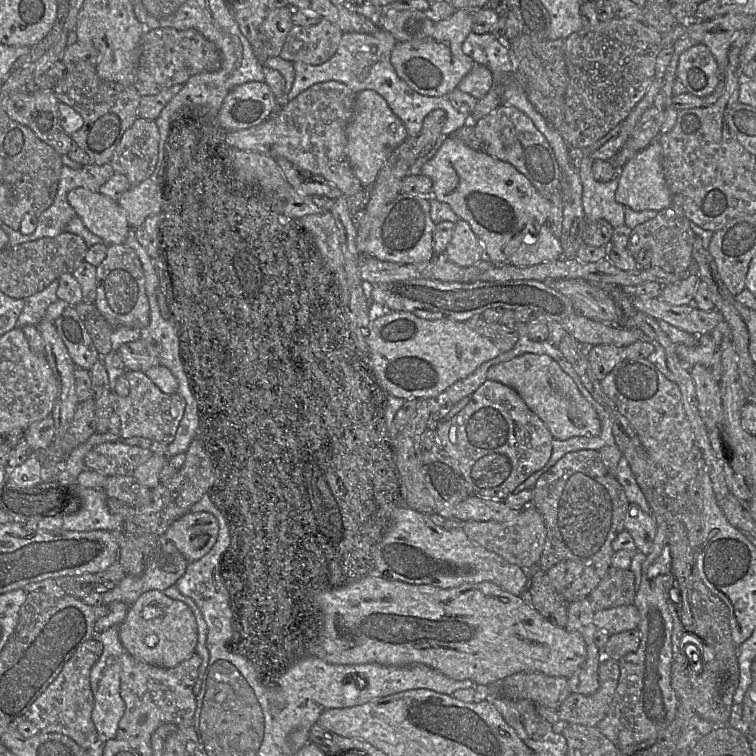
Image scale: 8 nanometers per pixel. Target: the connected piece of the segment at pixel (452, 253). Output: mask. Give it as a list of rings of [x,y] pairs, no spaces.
[[[459,219],[455,223],[452,239],[449,242],[445,257],[459,266],[472,266],[483,258],[487,258],[484,246],[470,225]]]

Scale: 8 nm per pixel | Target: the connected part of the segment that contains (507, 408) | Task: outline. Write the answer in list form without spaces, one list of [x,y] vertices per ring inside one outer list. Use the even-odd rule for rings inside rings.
[[[487,379],[472,395],[467,405],[452,419],[433,421],[441,448],[457,461],[471,495],[505,500],[518,485],[542,469],[552,455],[553,436],[544,422],[529,409],[513,388]]]

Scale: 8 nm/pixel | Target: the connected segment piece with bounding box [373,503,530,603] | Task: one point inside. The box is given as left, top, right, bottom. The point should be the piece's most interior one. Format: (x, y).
(416, 549)

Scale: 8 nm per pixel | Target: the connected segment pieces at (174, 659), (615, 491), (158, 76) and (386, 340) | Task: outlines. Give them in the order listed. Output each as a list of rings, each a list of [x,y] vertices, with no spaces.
[[[150,590],[129,606],[125,620],[120,624],[119,639],[126,652],[135,659],[162,668],[173,668],[196,652],[197,624],[185,603],[169,598],[162,591]]]
[[[580,450],[567,453],[559,459],[540,476],[532,487],[532,491],[531,504],[542,515],[547,533],[538,567],[547,572],[563,560],[581,563],[583,565],[582,573],[561,594],[568,603],[588,597],[611,567],[611,559],[615,553],[611,543],[625,528],[626,513],[630,503],[622,486],[616,477],[605,468],[599,451]]]
[[[157,28],[146,30],[140,43],[140,59],[134,86],[141,96],[155,95],[194,75],[220,69],[222,55],[218,47],[195,29]]]
[[[388,311],[372,319],[367,343],[367,362],[377,383],[391,396],[414,400],[427,400],[444,393],[481,364],[502,353],[466,322],[426,320],[405,311]]]

